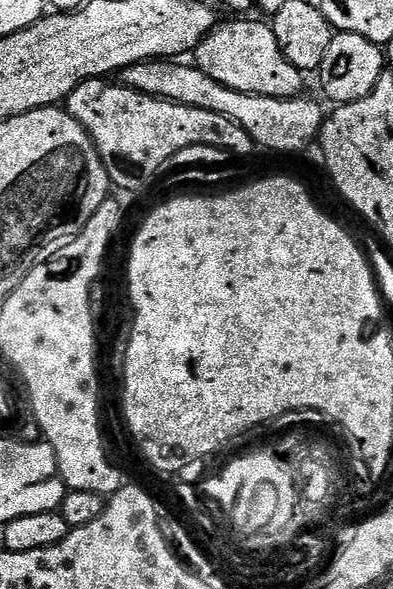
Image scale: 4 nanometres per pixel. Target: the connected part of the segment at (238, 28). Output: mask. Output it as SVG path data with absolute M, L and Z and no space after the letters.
M235 18L232 24L220 23L201 41L193 53L193 63L209 78L245 94L289 98L304 91L304 73L285 58L270 23L258 24L251 18Z

